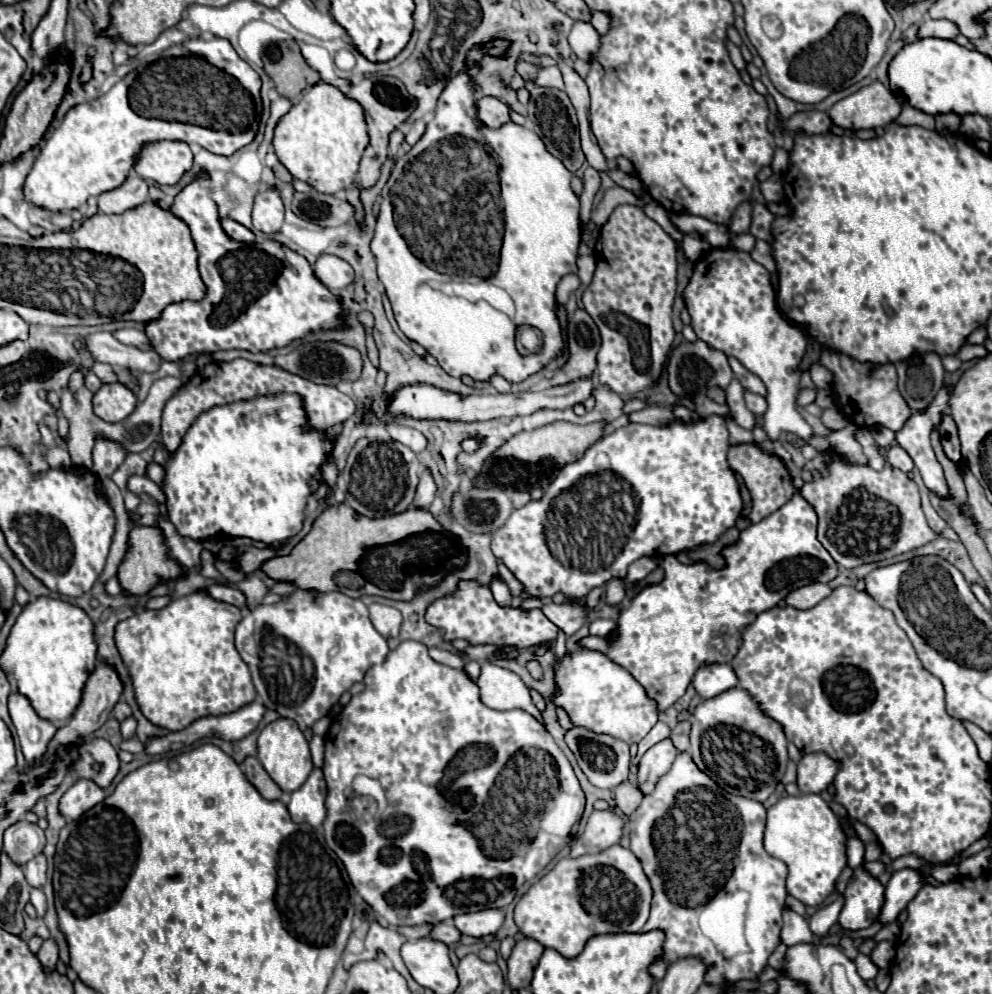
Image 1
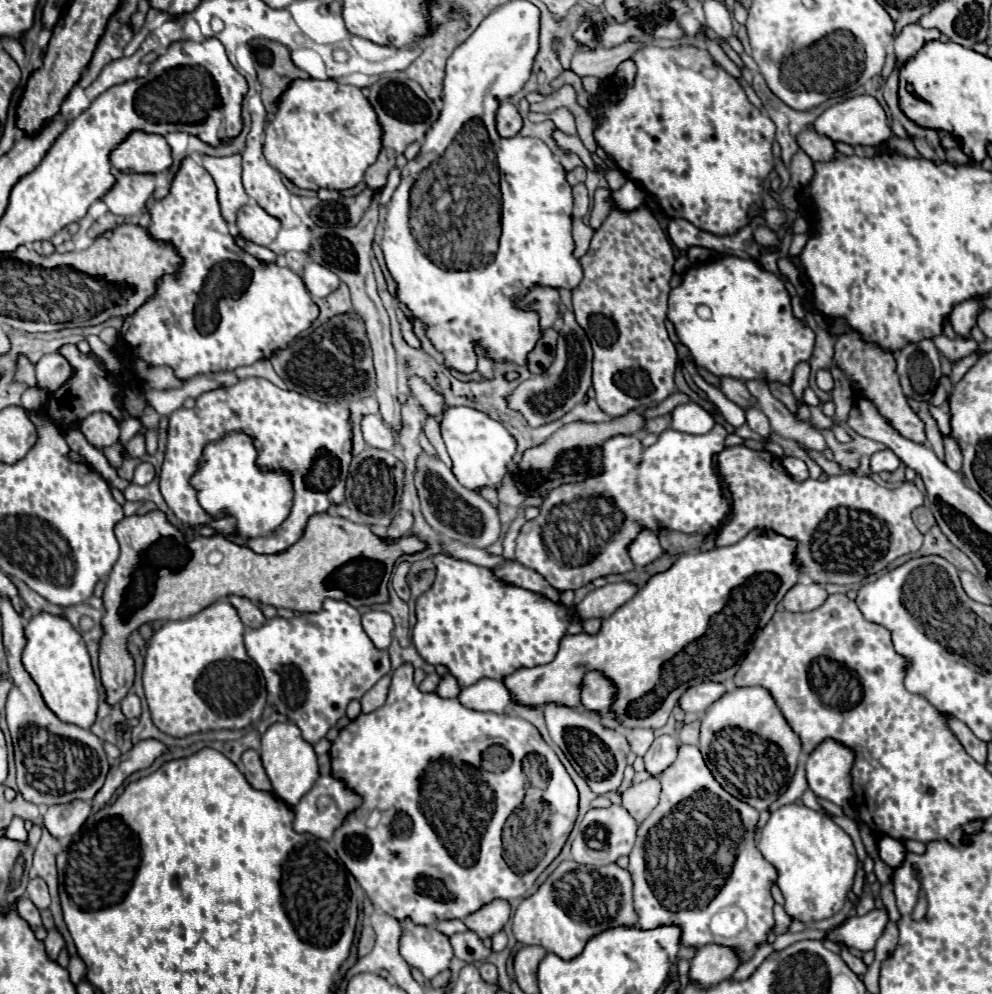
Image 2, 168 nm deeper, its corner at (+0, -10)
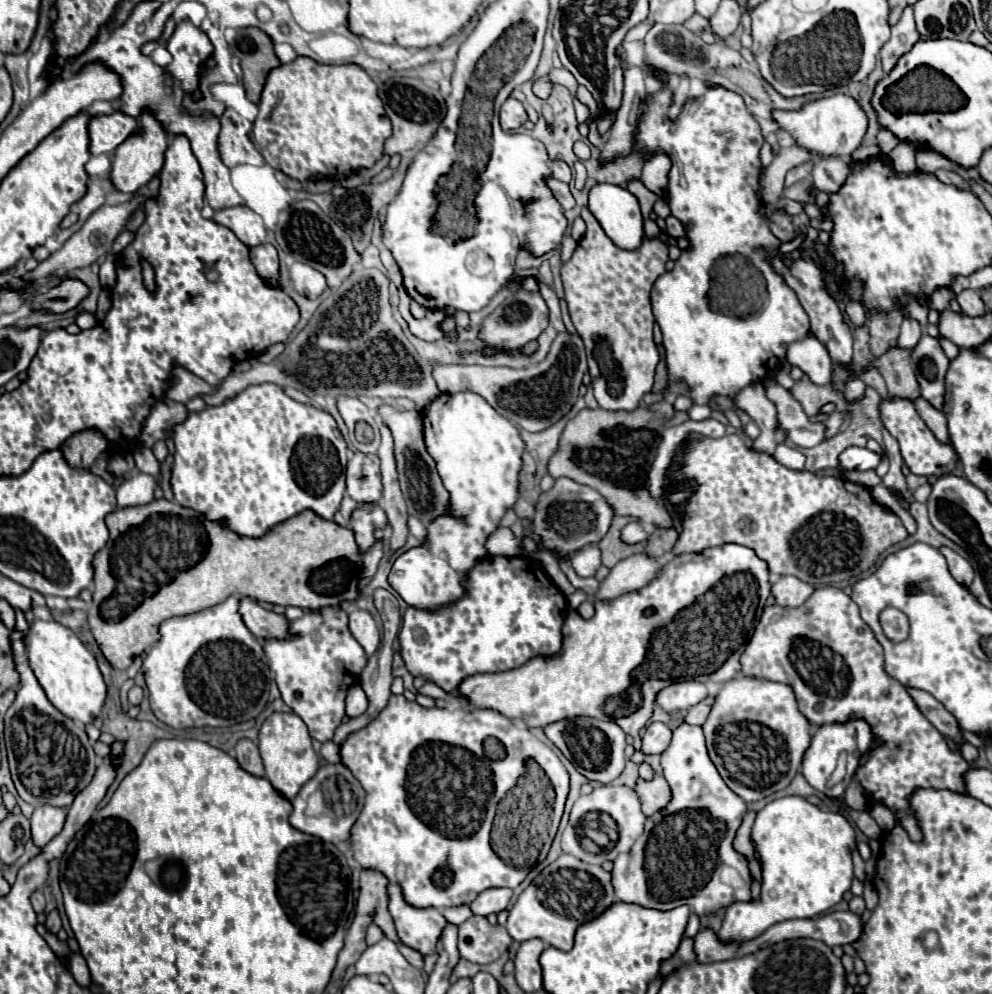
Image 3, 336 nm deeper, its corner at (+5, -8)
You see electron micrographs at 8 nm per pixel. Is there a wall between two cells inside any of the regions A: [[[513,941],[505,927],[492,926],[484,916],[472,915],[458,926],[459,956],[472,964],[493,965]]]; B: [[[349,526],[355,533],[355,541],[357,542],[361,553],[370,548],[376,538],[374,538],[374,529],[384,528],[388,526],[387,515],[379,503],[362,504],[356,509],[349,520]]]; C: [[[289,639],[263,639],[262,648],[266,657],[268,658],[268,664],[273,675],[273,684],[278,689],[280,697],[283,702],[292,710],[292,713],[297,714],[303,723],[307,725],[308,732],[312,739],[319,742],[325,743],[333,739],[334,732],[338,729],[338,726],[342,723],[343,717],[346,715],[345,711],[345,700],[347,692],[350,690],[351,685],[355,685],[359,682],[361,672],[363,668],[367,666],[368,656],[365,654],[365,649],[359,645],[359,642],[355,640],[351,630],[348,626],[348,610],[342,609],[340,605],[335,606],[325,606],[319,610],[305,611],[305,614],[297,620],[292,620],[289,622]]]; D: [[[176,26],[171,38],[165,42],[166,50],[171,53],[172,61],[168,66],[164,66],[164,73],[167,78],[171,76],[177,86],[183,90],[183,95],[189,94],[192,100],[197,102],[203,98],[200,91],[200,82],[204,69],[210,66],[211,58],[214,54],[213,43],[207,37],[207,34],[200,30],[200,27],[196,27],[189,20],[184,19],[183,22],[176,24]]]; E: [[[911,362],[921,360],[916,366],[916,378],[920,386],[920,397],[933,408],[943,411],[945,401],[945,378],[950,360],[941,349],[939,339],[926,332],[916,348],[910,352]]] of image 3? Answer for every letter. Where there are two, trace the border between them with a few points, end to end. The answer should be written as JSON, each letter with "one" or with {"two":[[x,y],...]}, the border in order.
{"A":"one","B":"one","C":"one","D":"one","E":"one"}

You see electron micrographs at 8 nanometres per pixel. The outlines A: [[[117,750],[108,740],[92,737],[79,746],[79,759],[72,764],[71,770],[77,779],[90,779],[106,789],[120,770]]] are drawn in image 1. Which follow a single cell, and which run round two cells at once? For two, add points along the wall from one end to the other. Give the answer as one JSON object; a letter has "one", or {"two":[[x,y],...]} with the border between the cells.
{"A":"one"}

